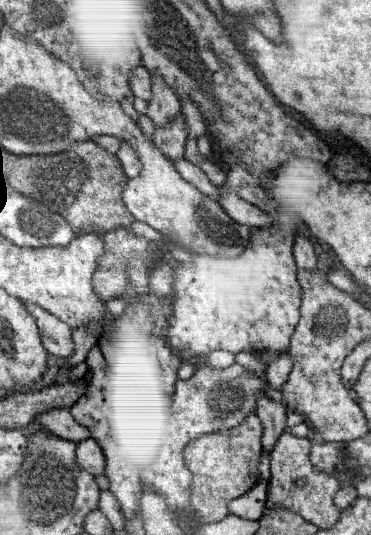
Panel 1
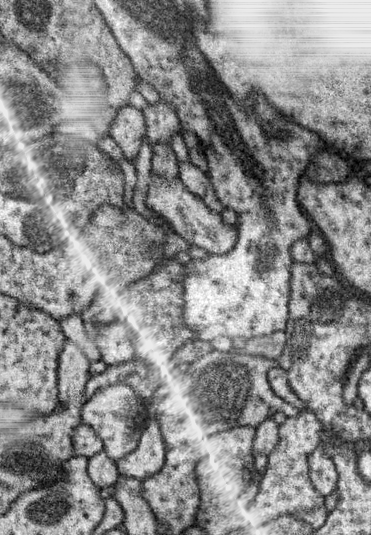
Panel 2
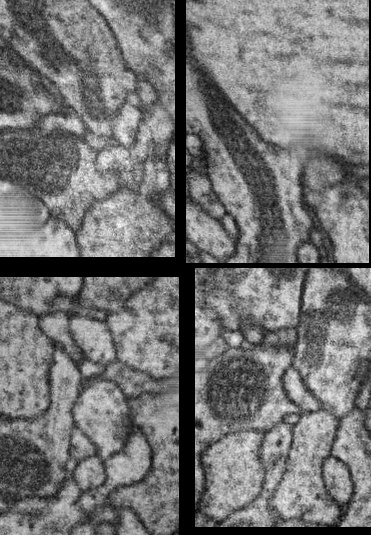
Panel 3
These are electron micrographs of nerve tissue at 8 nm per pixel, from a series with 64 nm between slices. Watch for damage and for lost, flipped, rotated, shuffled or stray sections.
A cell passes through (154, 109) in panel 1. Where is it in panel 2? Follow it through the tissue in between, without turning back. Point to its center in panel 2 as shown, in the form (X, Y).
(163, 122)

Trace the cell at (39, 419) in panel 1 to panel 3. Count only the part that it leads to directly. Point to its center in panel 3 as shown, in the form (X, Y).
(81, 448)

